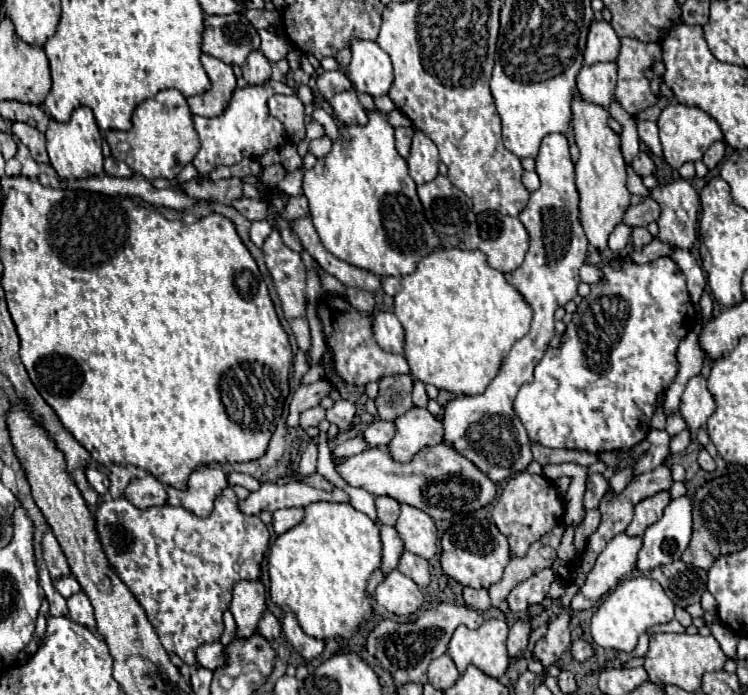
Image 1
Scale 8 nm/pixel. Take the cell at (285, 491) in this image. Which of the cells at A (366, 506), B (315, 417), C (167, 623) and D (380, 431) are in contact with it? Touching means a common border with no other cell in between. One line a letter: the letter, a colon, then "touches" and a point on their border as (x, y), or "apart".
A: touches (347, 495)
B: apart
C: touches (243, 512)
D: apart

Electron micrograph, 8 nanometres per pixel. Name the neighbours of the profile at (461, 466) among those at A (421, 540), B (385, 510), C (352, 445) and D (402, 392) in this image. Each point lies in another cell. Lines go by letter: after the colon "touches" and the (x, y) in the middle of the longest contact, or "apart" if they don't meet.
A: touches (419, 510)
B: touches (389, 496)
C: touches (352, 456)
D: apart

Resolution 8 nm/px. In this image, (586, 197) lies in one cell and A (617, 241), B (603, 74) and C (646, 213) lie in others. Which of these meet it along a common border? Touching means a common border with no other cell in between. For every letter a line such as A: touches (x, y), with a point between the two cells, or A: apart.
A: touches (609, 235)
B: touches (591, 102)
C: touches (623, 213)

